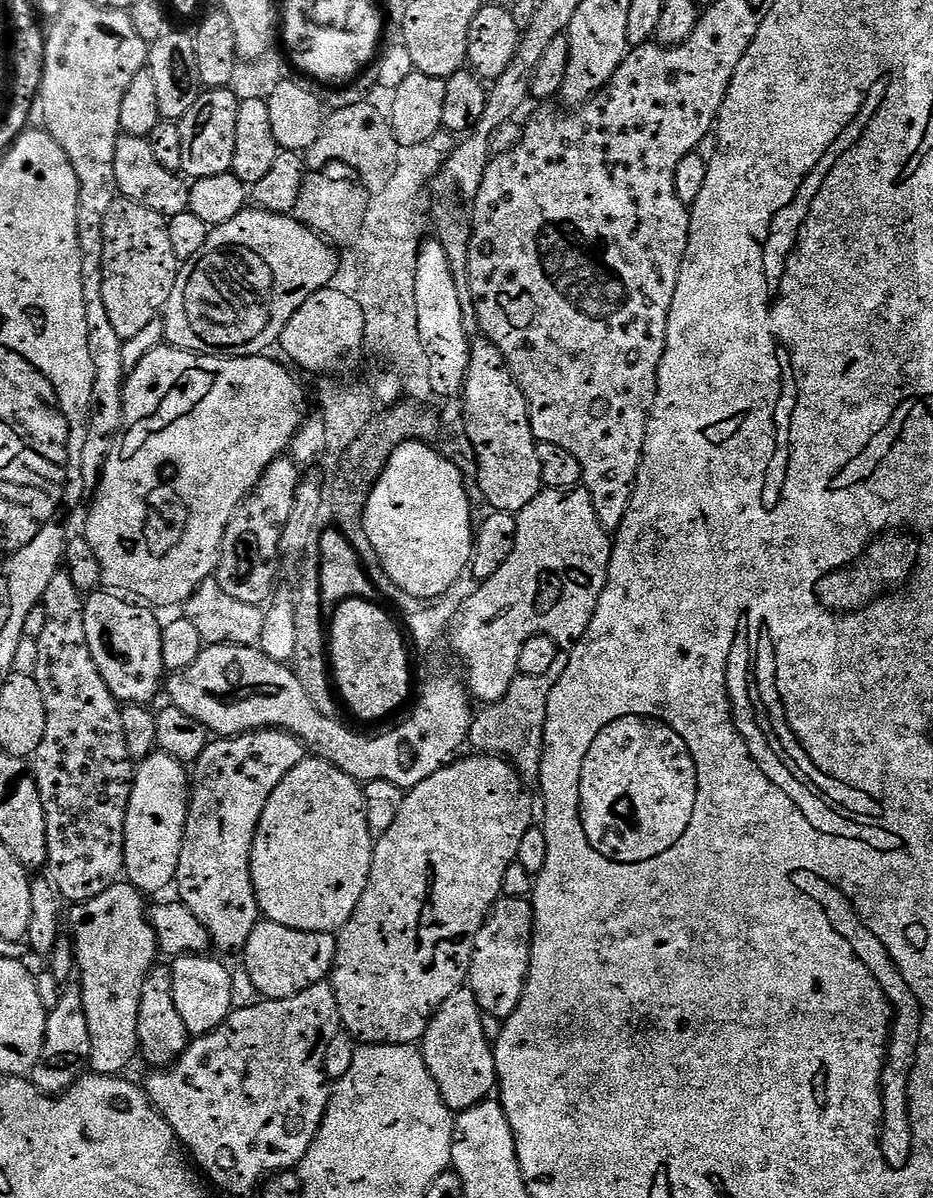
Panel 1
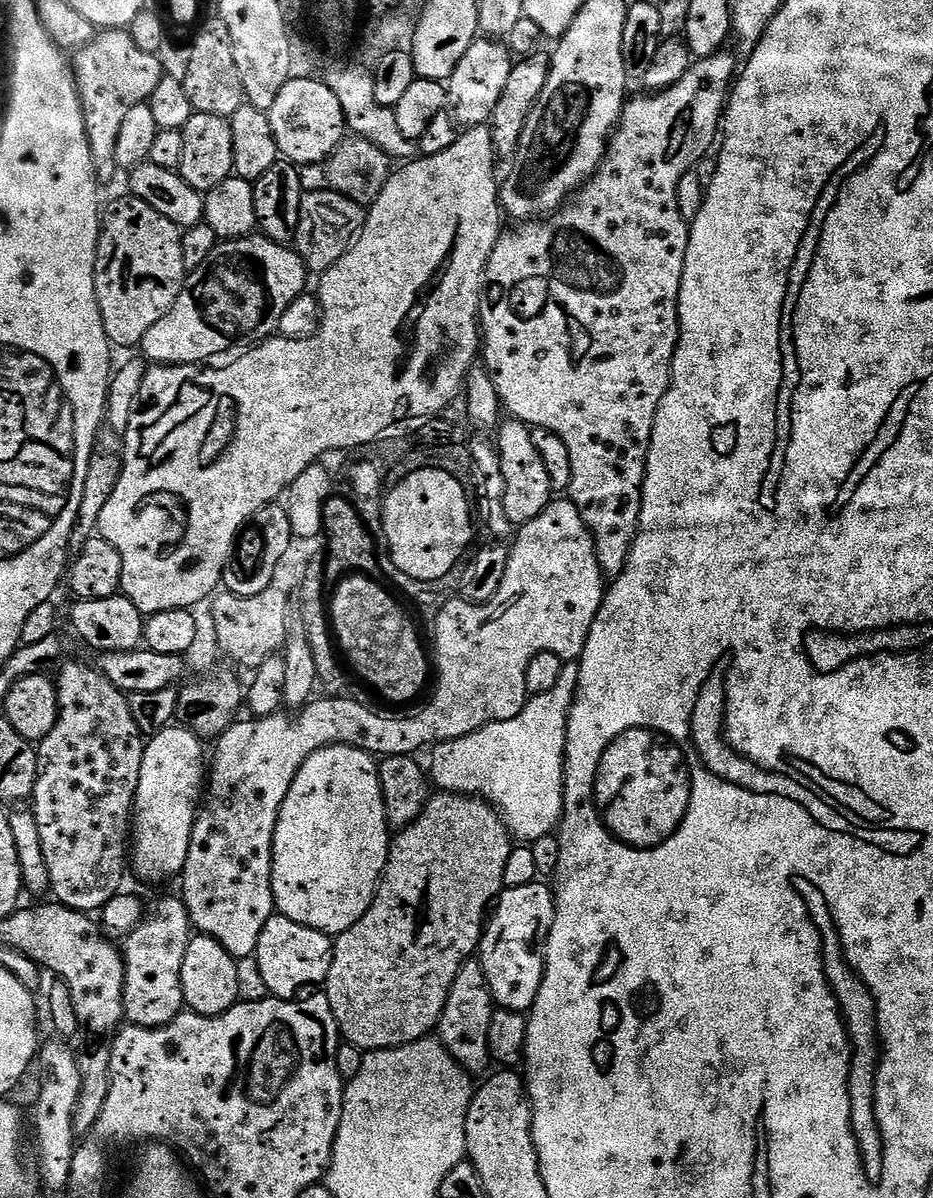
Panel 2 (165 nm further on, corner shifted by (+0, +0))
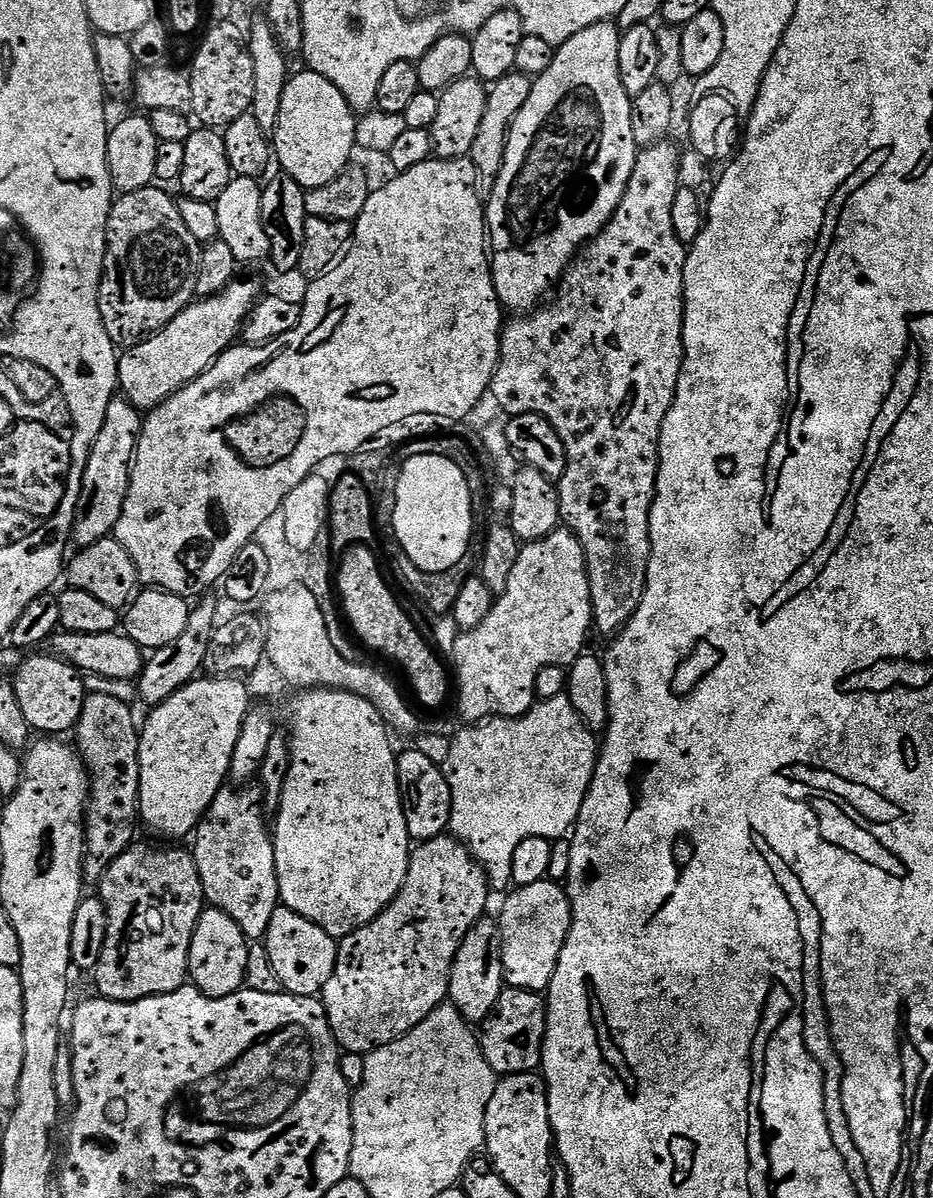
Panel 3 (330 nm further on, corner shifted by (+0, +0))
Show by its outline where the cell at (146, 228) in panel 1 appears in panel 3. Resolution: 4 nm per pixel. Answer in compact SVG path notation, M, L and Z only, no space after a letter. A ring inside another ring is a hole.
M160 186L125 192L110 210L100 313L106 334L117 346L147 340L196 296L202 244L182 222L179 203L168 192Z

